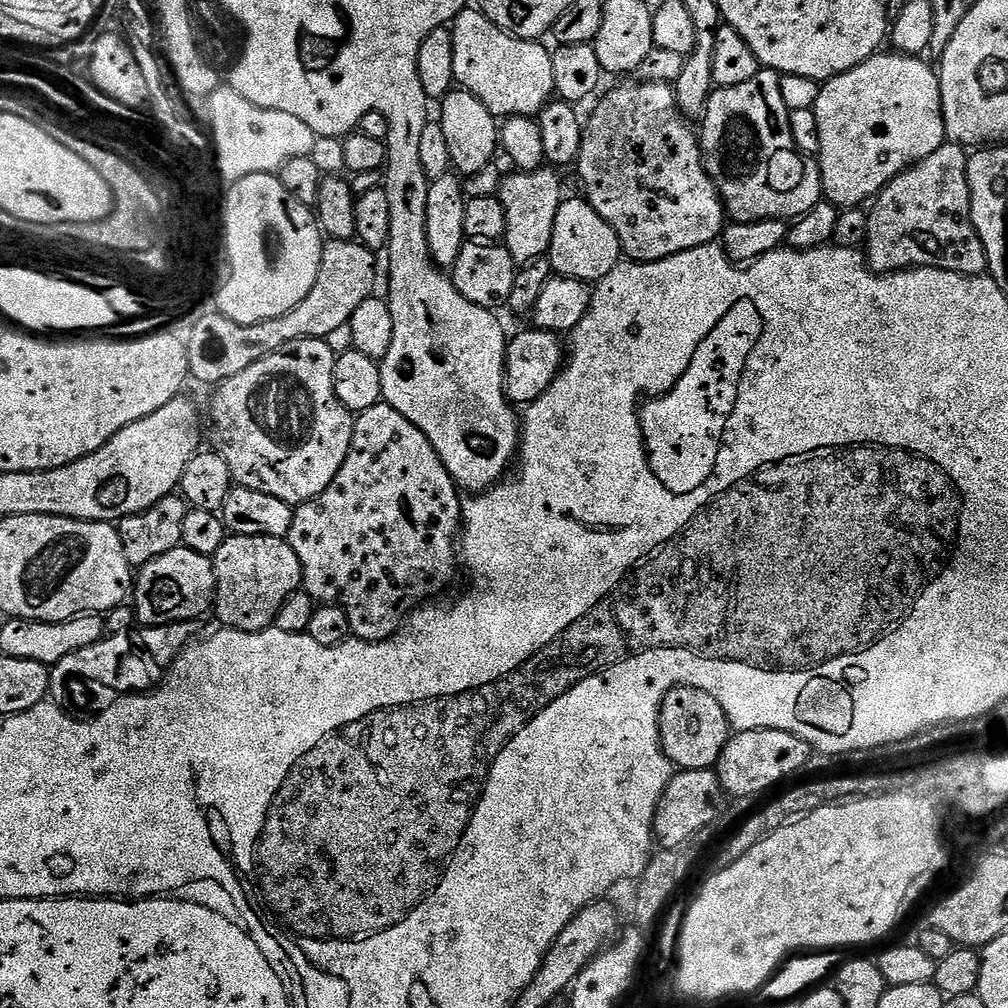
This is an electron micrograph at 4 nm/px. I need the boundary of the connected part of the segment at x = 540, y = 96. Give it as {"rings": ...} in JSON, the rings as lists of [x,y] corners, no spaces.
{"rings":[[[469,6],[463,12],[456,15],[456,19],[450,25],[452,29],[452,37],[454,38],[454,78],[456,84],[461,89],[470,94],[474,94],[474,98],[478,98],[478,102],[482,102],[482,106],[486,106],[486,110],[490,110],[492,115],[497,118],[507,118],[509,116],[531,116],[533,118],[539,117],[543,108],[552,103],[556,96],[556,87],[554,86],[554,62],[552,61],[552,52],[549,49],[543,48],[543,43],[535,40],[523,40],[517,36],[511,36],[506,30],[502,30],[494,22],[490,22],[490,18],[486,18],[484,13],[480,11],[479,7]]]}

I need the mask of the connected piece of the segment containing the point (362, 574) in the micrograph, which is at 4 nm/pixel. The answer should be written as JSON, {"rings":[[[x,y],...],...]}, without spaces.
{"rings":[[[381,402],[370,406],[370,410],[355,417],[350,450],[346,454],[346,462],[342,462],[342,470],[334,474],[334,482],[330,482],[330,486],[326,486],[322,494],[318,494],[313,500],[307,500],[293,511],[292,525],[286,539],[294,554],[298,554],[300,559],[303,591],[311,594],[320,604],[336,604],[342,610],[346,610],[350,618],[352,636],[377,644],[379,640],[391,640],[417,608],[431,601],[428,600],[431,596],[436,596],[451,586],[452,579],[456,576],[456,568],[458,572],[458,537],[461,532],[462,496],[450,478],[446,466],[442,466],[442,458],[438,458],[434,446],[430,446],[430,438],[426,438],[426,434],[422,434],[422,430],[418,430],[414,422],[410,422],[403,414],[398,414],[394,406]]]}

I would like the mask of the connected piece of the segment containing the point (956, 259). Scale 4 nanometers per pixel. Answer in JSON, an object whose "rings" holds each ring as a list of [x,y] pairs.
{"rings":[[[946,142],[930,158],[895,176],[875,197],[868,212],[866,241],[868,266],[873,272],[887,274],[905,268],[941,268],[963,276],[988,272],[986,250],[972,221],[968,157],[961,145]]]}

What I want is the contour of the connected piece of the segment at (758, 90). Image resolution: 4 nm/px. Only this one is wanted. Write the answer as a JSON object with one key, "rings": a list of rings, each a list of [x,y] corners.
{"rings":[[[762,70],[750,78],[750,82],[742,82],[742,86],[730,86],[729,88],[716,88],[710,99],[708,99],[708,108],[702,117],[703,128],[699,131],[700,151],[704,155],[704,168],[708,171],[708,176],[716,184],[720,192],[720,200],[724,204],[724,210],[729,221],[741,224],[742,222],[762,222],[763,220],[787,220],[789,222],[801,218],[824,196],[824,183],[820,173],[820,161],[816,158],[809,158],[803,152],[798,150],[794,142],[794,134],[790,134],[790,112],[786,102],[782,102],[782,86],[780,85],[781,73],[771,70]]]}

